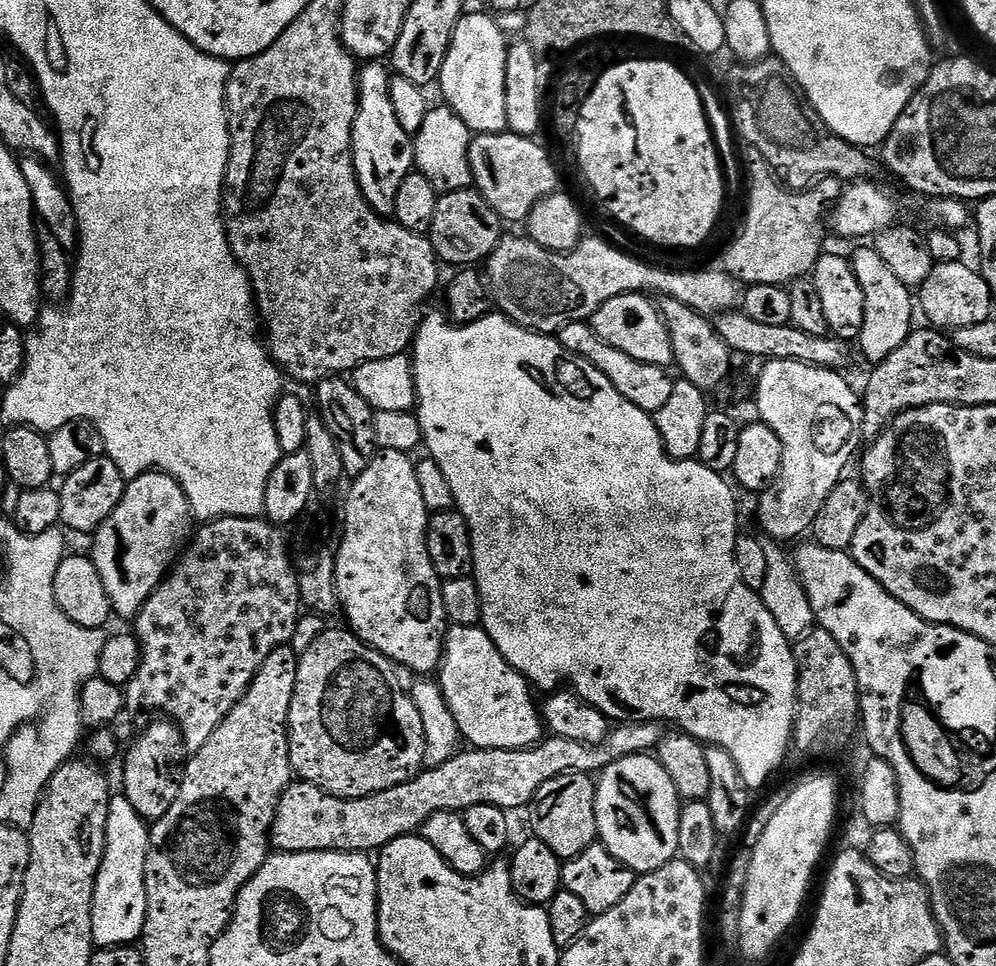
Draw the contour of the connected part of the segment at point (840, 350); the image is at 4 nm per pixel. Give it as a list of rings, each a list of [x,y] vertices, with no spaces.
[[[729,310],[719,313],[714,320],[718,334],[726,342],[726,346],[731,348],[733,353],[744,356],[753,356],[759,362],[767,362],[770,360],[797,360],[803,364],[812,364],[816,368],[830,368],[833,370],[845,370],[852,364],[852,352],[854,356],[854,348],[847,340],[839,340],[831,334],[827,336],[811,336],[802,330],[792,327],[791,324],[786,326],[765,326],[762,322],[754,322],[754,318],[750,318],[742,310]]]

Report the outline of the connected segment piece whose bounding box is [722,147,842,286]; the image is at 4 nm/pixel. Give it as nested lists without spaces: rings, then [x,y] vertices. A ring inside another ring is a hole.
[[[749,147],[747,151],[744,160],[748,163],[748,217],[744,220],[744,229],[741,230],[740,237],[725,250],[722,268],[733,280],[744,286],[753,284],[788,286],[794,280],[807,277],[825,251],[820,223],[823,220],[825,223],[830,209],[840,199],[842,184],[835,178],[825,178],[807,190],[789,190],[774,175],[772,165],[759,150]]]

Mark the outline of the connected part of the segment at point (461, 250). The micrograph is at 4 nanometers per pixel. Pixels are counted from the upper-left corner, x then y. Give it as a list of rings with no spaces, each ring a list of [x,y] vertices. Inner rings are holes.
[[[475,187],[463,188],[457,192],[445,192],[440,196],[434,210],[434,222],[430,239],[437,257],[445,265],[476,266],[487,261],[500,241],[506,235],[506,224]]]

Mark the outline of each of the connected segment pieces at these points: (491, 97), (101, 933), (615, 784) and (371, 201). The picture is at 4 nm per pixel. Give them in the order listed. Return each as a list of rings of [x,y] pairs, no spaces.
[[[469,11],[458,22],[452,45],[440,71],[438,88],[444,91],[443,103],[453,108],[473,133],[509,131],[506,118],[506,58],[510,40],[484,12]]]
[[[122,794],[113,795],[108,807],[106,846],[102,866],[94,886],[92,903],[92,942],[96,948],[132,946],[143,937],[146,922],[146,854],[149,821],[134,810]]]
[[[655,755],[622,758],[599,773],[596,780],[596,831],[599,843],[608,848],[610,854],[614,854],[614,858],[618,858],[638,874],[658,870],[677,859],[680,851],[678,826],[681,807],[682,801],[674,790],[674,782],[670,780],[670,774],[666,774]]]
[[[368,62],[359,69],[358,75],[362,91],[360,104],[356,107],[356,125],[352,128],[352,157],[366,202],[379,216],[388,218],[396,211],[398,186],[402,186],[402,182],[414,171],[414,140],[409,132],[402,130],[402,122],[398,122],[394,114],[389,69],[383,63]]]

